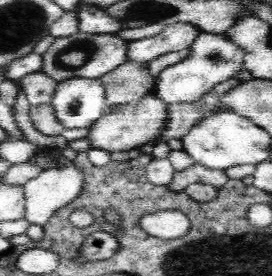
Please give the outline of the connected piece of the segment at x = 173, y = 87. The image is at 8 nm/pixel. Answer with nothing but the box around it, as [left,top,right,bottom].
[150,31,246,103]

